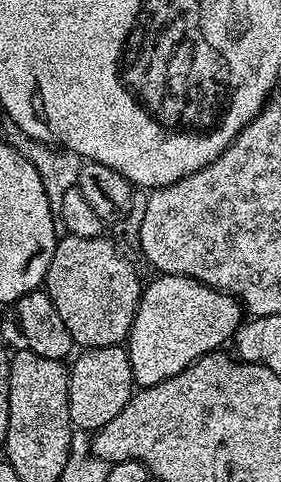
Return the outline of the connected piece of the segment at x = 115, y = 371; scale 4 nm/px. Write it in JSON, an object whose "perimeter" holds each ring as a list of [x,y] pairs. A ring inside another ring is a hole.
{"perimeter":[[[123,345],[119,346],[98,346],[85,349],[75,355],[76,363],[71,363],[68,371],[68,411],[70,420],[74,424],[83,423],[88,428],[99,428],[105,426],[122,408],[128,403],[129,398],[134,393],[134,383],[132,380],[132,365],[128,359],[127,349]]]}

